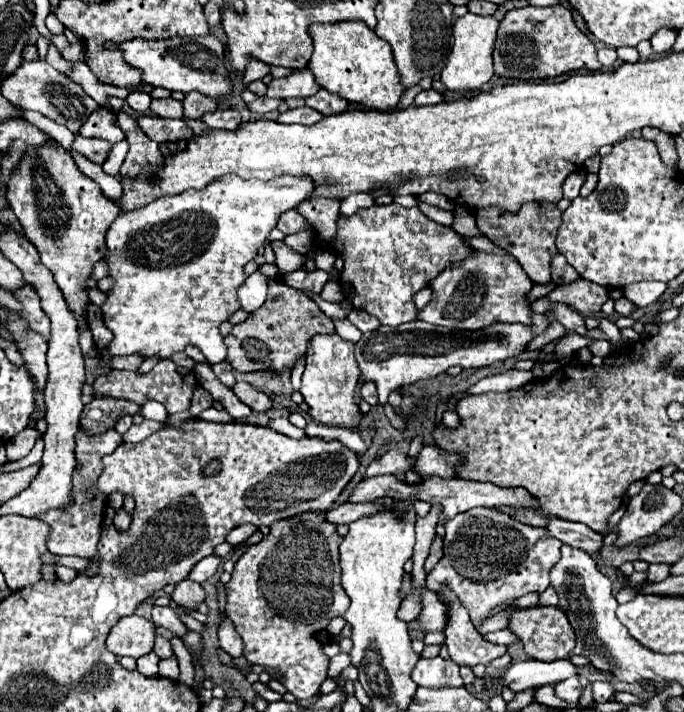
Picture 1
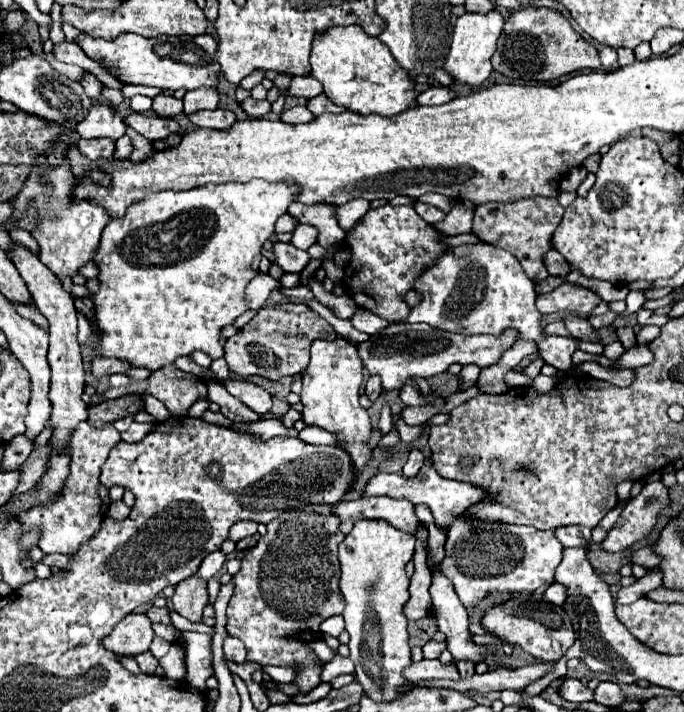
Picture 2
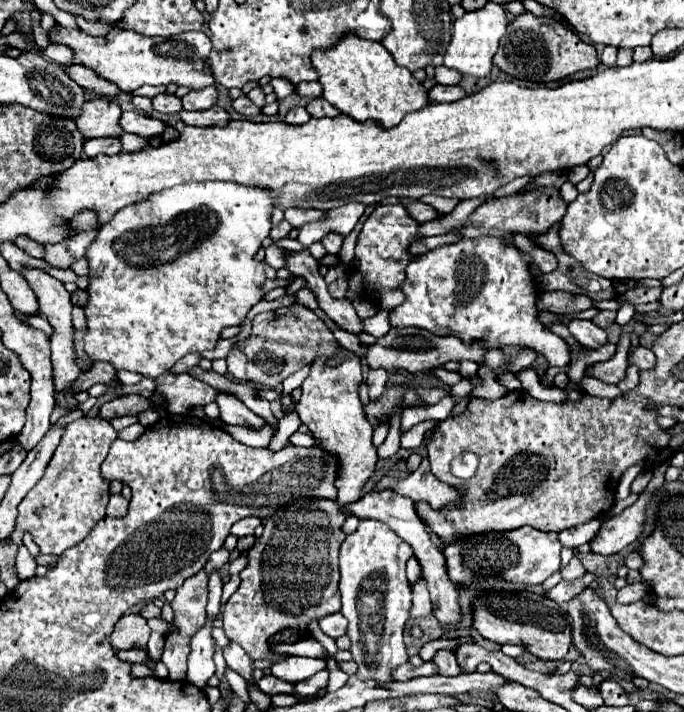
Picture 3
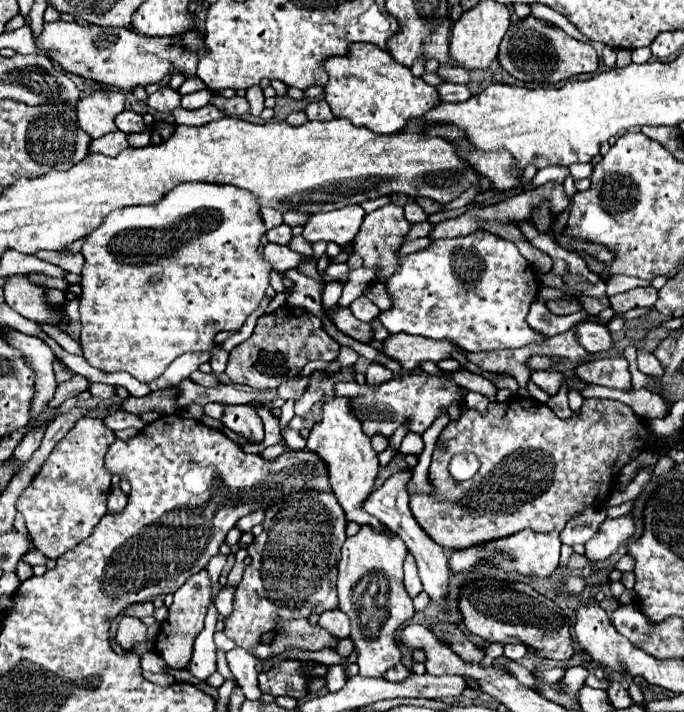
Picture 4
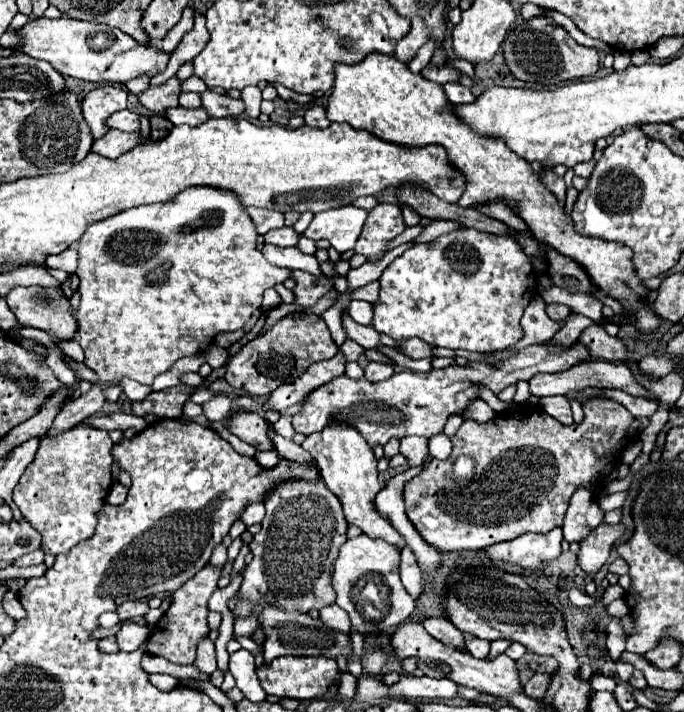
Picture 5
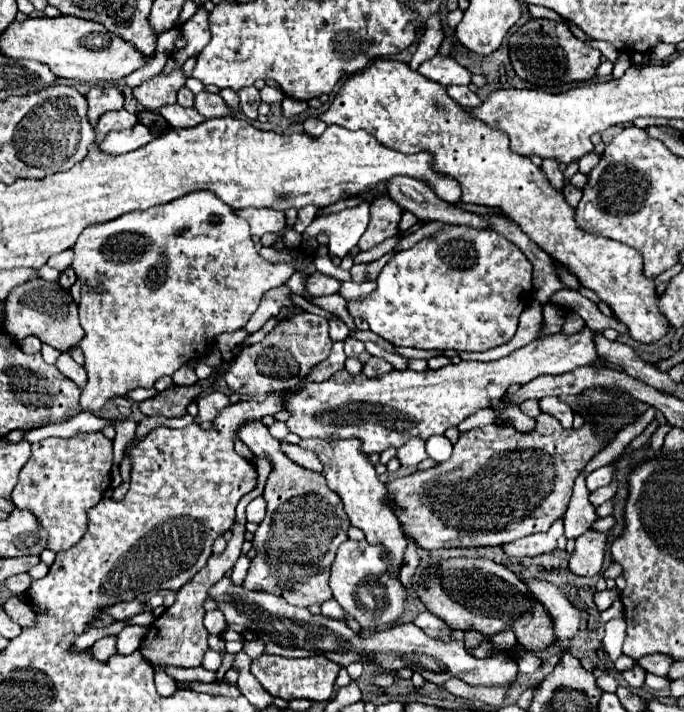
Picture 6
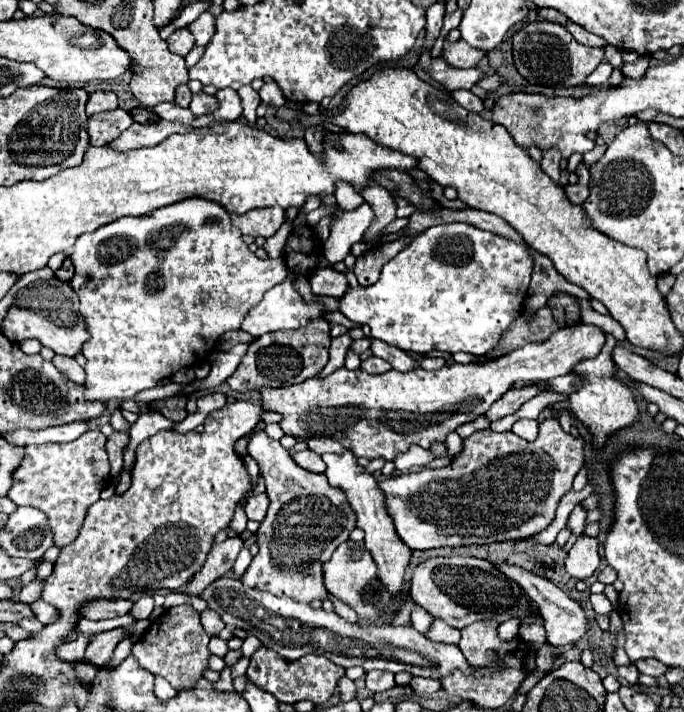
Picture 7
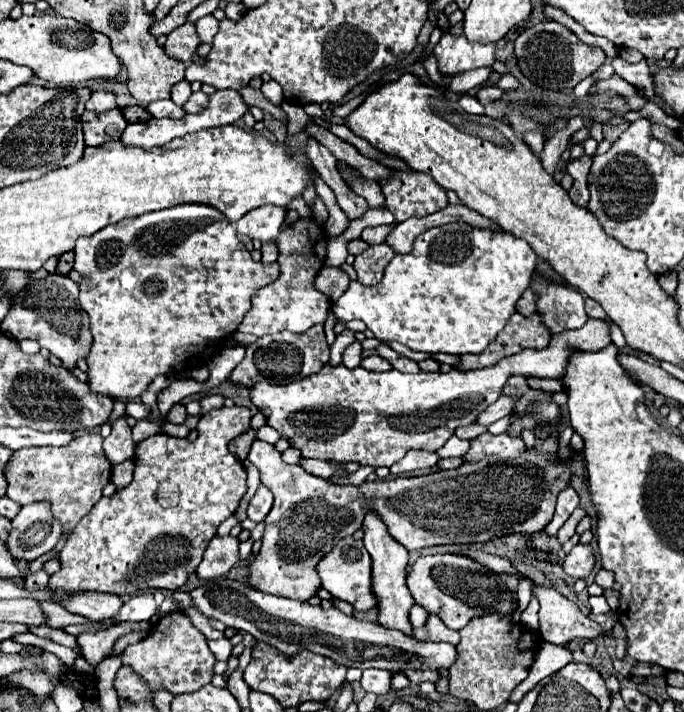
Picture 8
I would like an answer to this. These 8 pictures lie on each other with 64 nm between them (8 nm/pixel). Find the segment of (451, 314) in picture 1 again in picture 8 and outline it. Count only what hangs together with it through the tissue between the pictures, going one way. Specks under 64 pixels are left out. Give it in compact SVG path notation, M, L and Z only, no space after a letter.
M452 222L444 228L434 226L420 234L410 254L400 254L386 266L384 278L374 286L350 282L348 290L334 302L334 322L362 320L378 340L400 342L416 352L446 352L446 354L478 354L506 326L514 314L514 306L528 288L538 256L526 240L516 238L500 228L476 228L464 222Z

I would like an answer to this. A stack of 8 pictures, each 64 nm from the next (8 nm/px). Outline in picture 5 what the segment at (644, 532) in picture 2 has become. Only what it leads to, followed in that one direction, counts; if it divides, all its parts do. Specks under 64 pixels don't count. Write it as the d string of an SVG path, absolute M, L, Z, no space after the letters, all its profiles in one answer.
M600 524L598 528L594 528L584 540L580 540L580 550L576 554L578 566L588 576L594 576L608 560L608 554L612 546L618 542L618 538L622 536L622 532L624 532L622 524L616 524L616 526Z

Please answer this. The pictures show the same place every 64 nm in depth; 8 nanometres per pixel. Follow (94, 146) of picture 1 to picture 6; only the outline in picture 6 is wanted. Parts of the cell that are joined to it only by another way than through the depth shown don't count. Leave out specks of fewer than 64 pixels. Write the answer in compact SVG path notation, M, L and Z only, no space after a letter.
M136 124L130 130L110 132L106 136L106 140L100 144L100 150L106 154L112 154L112 156L118 156L118 154L132 152L140 146L146 146L148 142L152 142L158 136L160 136L158 132L150 132L150 128L146 128L144 124Z

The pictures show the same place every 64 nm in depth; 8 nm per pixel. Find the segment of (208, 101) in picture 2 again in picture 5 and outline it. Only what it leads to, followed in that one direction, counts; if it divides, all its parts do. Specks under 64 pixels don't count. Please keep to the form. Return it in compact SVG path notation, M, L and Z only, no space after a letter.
M182 92L180 94L180 106L182 108L200 108L200 94Z

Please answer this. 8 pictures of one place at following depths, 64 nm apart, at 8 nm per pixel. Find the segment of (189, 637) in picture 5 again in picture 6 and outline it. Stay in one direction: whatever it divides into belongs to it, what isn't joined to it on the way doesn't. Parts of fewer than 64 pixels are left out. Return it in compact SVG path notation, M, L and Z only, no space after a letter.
M234 524L232 528L232 538L228 540L226 544L226 550L222 554L212 554L208 558L208 564L188 582L184 584L184 588L180 588L176 592L176 602L160 616L156 618L138 652L142 654L142 658L152 664L152 666L158 666L158 668L168 668L168 666L176 666L176 668L198 668L202 666L202 658L208 650L208 632L202 624L202 618L204 618L204 600L208 598L208 588L218 582L228 570L234 568L238 556L242 554L242 544L244 544L244 532L246 532L246 526L244 524Z

